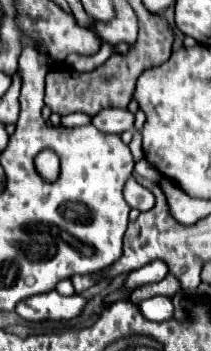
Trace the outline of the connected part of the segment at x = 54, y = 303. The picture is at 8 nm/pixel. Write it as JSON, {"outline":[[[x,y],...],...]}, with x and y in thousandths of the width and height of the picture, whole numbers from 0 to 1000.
{"outline":[[[261,826],[81,866],[81,895],[128,917],[318,917],[365,906],[412,866],[384,838],[280,843]]]}

